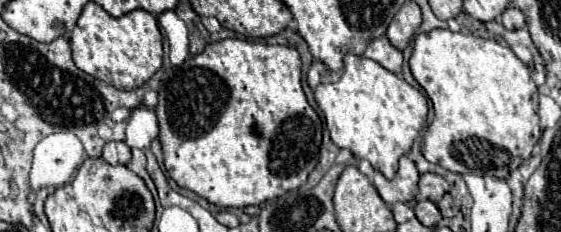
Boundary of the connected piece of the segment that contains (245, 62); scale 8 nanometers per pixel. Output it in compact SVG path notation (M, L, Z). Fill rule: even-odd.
M226 38L214 44L208 44L202 54L196 54L188 58L180 68L174 68L172 74L162 82L158 90L158 124L160 124L160 144L164 152L164 166L170 174L170 178L186 190L196 192L198 196L206 198L210 204L216 204L220 208L246 208L246 206L258 206L266 200L278 198L294 188L300 188L308 174L314 170L318 164L316 154L322 142L322 122L314 108L308 104L302 84L300 84L300 56L292 46L282 46L282 44L264 44L264 42L254 42L254 40L242 40L242 38Z

